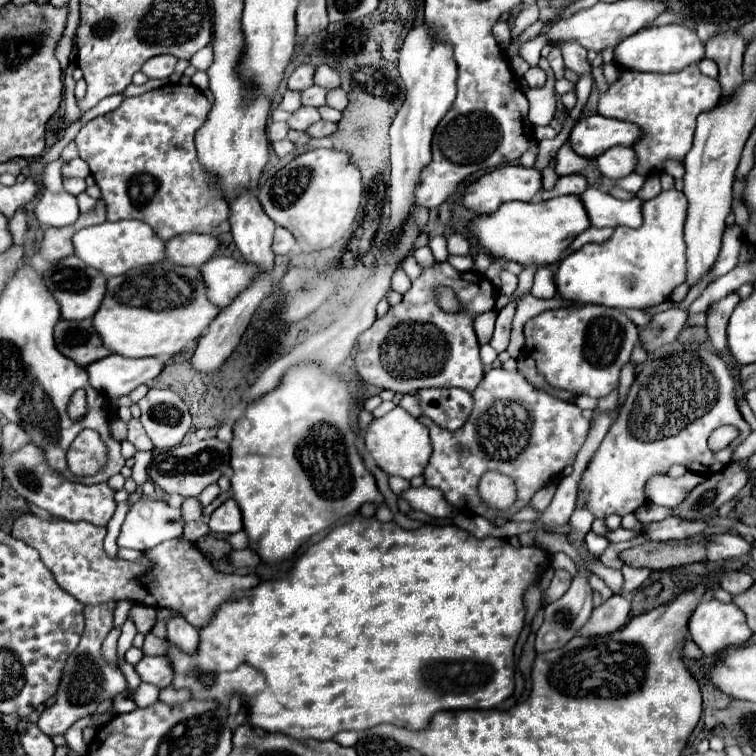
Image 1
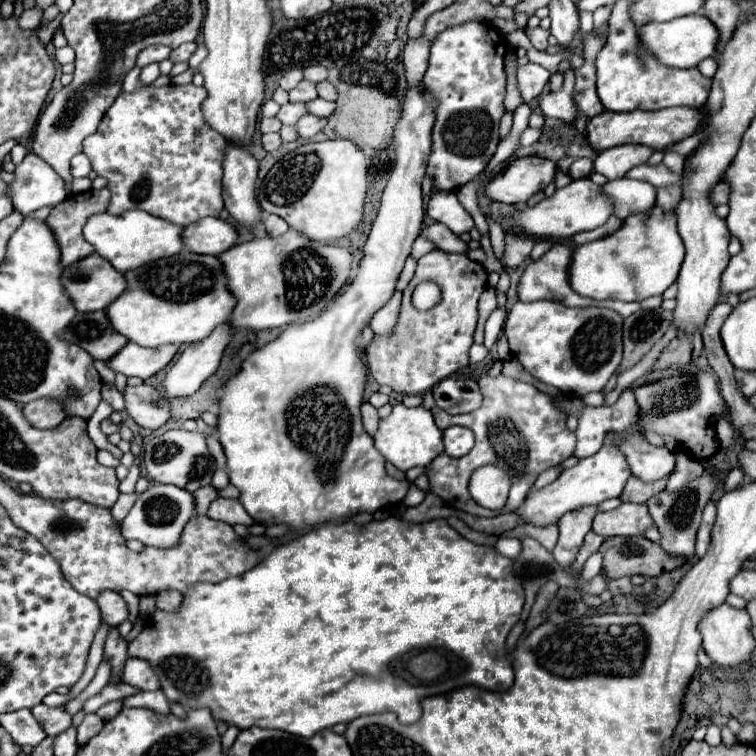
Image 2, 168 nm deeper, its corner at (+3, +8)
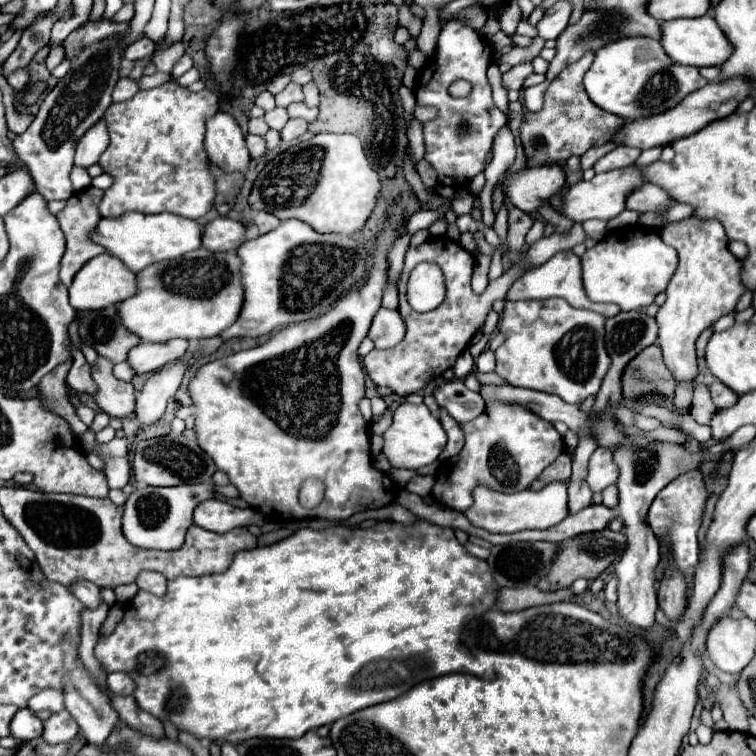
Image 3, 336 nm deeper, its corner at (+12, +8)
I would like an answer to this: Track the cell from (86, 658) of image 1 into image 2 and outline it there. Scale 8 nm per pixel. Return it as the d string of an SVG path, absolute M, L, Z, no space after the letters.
M35 705L31 709L33 717L41 723L47 735L59 735L61 731L67 731L71 727L71 715L65 711L65 707L45 707Z

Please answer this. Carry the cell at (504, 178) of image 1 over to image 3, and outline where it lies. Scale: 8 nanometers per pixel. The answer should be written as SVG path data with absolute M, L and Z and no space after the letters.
M542 165L510 175L504 185L504 193L518 209L534 213L538 207L548 203L552 195L560 193L564 185L566 173L560 165Z

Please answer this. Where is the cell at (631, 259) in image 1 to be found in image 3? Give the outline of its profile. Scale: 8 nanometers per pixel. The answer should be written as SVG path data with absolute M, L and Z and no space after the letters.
M638 227L638 239L628 239L626 233L612 233L596 247L588 249L582 257L584 287L592 301L616 303L622 311L638 311L654 303L654 297L666 291L674 271L678 255L668 247L658 231Z

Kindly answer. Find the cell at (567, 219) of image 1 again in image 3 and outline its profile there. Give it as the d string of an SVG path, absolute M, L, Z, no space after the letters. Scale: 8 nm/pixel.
M630 165L624 169L616 169L610 173L600 173L592 181L580 181L572 185L564 199L562 199L562 215L572 219L574 223L584 223L588 219L614 219L626 209L626 199L632 191L638 191L642 185L646 185L648 179L644 177L644 169L638 165Z

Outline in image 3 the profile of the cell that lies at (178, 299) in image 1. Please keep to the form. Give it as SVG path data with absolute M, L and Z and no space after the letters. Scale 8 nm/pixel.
M196 249L174 261L154 263L138 273L138 293L118 305L122 323L128 331L136 333L142 341L164 343L166 339L184 337L190 341L216 337L228 329L240 315L244 303L244 285L240 283L240 257L236 253L212 253L208 249Z

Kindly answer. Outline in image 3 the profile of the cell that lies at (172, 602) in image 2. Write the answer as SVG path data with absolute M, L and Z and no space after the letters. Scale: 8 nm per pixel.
M140 571L136 577L136 585L144 591L150 591L154 595L164 595L166 593L166 577L156 573L156 571Z

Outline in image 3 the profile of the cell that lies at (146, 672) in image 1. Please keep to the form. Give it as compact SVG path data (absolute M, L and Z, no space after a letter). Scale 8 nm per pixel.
M110 673L106 677L106 685L116 695L132 695L134 693L134 681L126 673Z

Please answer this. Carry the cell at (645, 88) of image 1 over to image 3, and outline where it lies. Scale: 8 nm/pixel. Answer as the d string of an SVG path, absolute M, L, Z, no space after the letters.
M628 37L608 43L596 53L592 67L584 77L584 87L590 101L626 121L668 111L676 107L688 93L704 87L706 83L708 81L698 73L698 67L684 67L678 63L664 67L660 43L646 37Z

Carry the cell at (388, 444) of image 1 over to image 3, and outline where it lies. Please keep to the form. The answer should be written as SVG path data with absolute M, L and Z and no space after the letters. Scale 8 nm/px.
M402 403L398 405L396 413L394 413L394 423L392 427L384 433L384 449L382 453L388 457L392 467L398 469L420 469L424 465L430 465L438 459L438 455L442 453L444 445L446 445L448 437L446 431L440 423L440 419L436 419L426 405L410 405L410 403Z

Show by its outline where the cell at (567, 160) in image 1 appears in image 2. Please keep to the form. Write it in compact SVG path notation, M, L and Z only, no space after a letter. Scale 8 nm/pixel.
M567 71L563 89L557 91L557 93L549 93L549 95L541 97L543 115L563 119L565 123L573 123L573 119L577 115L577 105L575 105L575 99L573 99L573 87L575 87L573 71Z

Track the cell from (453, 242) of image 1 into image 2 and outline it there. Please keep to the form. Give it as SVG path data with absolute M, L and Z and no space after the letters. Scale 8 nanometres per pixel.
M433 191L427 203L427 215L443 225L447 225L455 235L469 233L473 229L471 215L461 207L455 193Z

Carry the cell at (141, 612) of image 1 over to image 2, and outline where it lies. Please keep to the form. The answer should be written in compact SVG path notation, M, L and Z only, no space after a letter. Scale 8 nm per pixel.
M103 591L97 599L99 603L99 609L101 609L101 615L103 615L103 621L109 623L111 627L123 623L127 617L129 617L129 607L127 603L115 593L115 591Z

